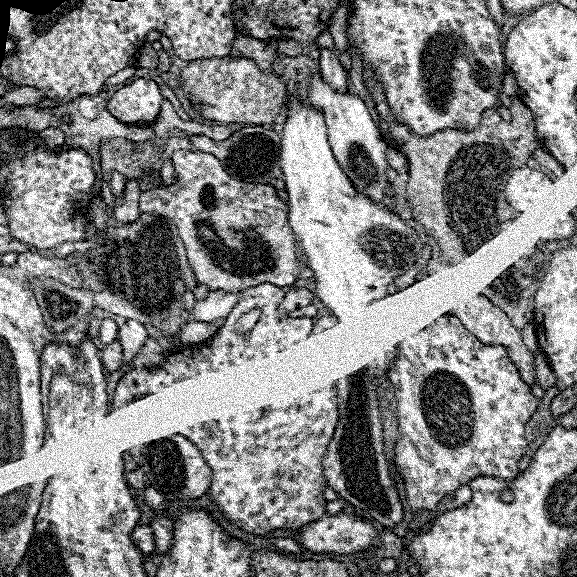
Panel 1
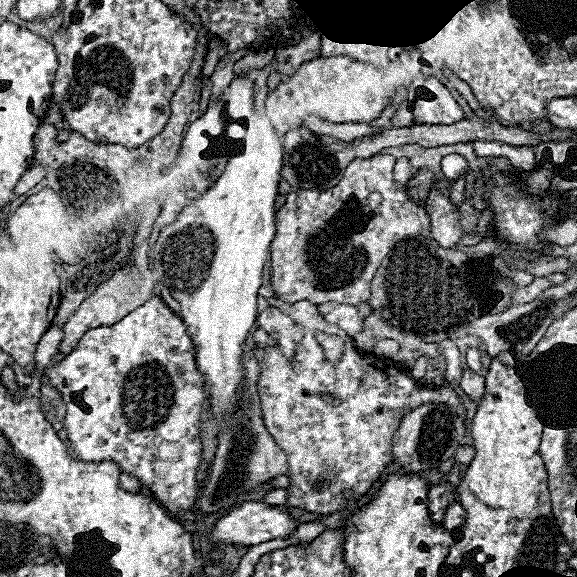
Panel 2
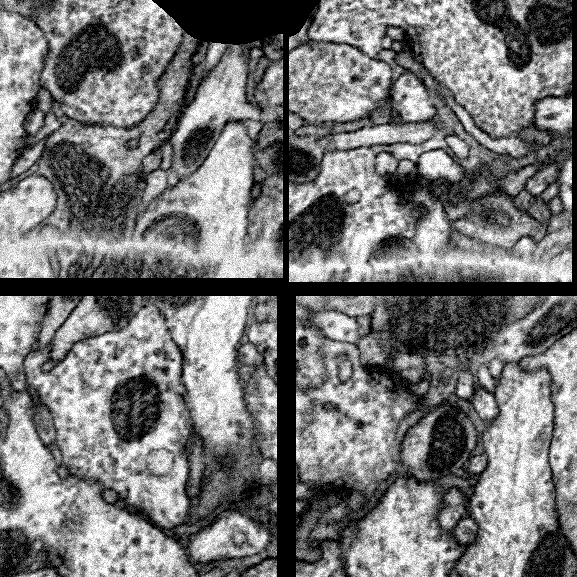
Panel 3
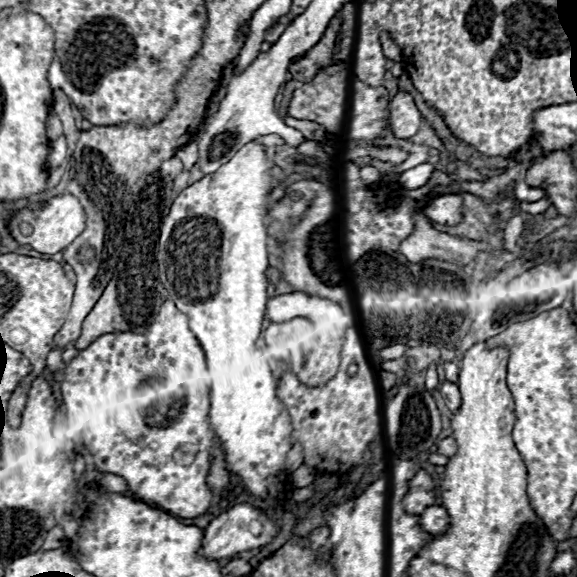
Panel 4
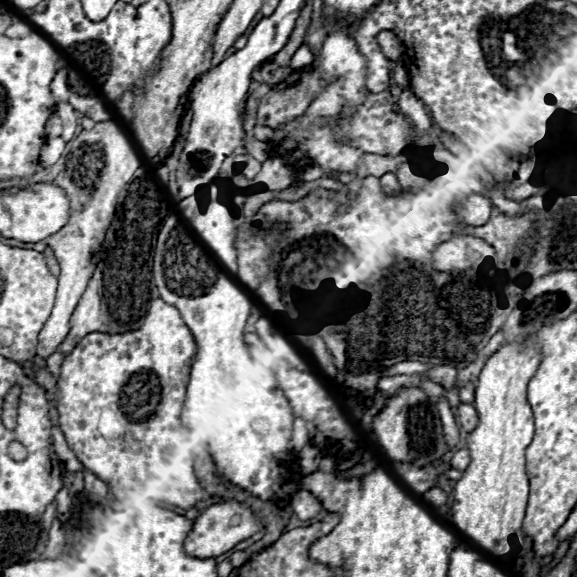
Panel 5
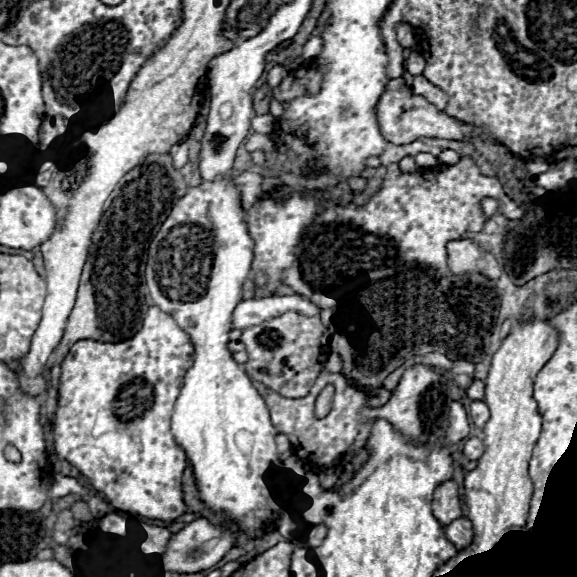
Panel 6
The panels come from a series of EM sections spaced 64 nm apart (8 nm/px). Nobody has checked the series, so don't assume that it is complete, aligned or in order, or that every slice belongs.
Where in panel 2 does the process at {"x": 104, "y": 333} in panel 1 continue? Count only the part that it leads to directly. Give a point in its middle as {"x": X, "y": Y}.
{"x": 473, "y": 356}

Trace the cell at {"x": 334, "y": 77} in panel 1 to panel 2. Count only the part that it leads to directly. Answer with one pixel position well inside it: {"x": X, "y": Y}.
{"x": 221, "y": 81}

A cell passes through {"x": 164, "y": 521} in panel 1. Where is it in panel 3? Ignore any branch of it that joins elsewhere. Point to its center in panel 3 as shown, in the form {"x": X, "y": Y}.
{"x": 455, "y": 505}

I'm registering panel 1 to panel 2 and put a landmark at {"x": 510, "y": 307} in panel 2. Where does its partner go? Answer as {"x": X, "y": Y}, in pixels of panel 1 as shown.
{"x": 65, "y": 280}

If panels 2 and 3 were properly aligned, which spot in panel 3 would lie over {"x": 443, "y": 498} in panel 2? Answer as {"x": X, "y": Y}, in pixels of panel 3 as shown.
{"x": 452, "y": 509}

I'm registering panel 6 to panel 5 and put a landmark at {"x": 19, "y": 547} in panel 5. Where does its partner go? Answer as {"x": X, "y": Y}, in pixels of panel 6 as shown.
{"x": 16, "y": 549}

